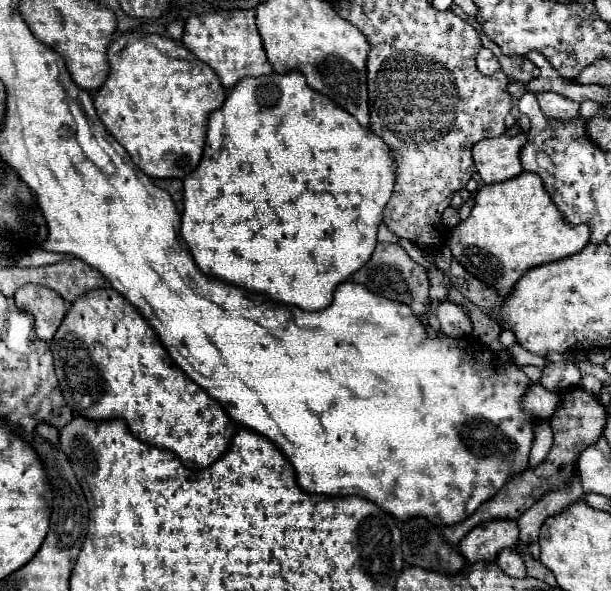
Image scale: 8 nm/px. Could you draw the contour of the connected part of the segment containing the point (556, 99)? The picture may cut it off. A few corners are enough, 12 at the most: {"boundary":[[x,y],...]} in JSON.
{"boundary":[[539,92],[543,114],[567,122],[579,118],[579,102]]}

